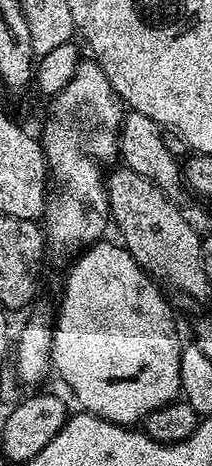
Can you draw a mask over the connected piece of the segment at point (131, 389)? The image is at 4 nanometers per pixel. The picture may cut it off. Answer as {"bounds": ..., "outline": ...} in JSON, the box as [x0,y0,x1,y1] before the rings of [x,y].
{"bounds":[51,241,183,427],"outline":[[[98,241],[82,250],[81,255],[73,263],[73,268],[69,271],[69,276],[65,279],[65,292],[61,295],[61,304],[57,307],[57,319],[53,323],[53,362],[51,364],[54,372],[61,374],[61,379],[73,390],[73,395],[82,403],[84,410],[90,415],[97,415],[100,419],[106,419],[112,423],[117,423],[120,427],[133,427],[140,424],[151,412],[160,407],[167,406],[174,402],[182,394],[181,382],[179,381],[179,357],[183,340],[177,332],[177,323],[173,320],[173,311],[169,308],[169,303],[165,300],[166,292],[155,282],[149,272],[144,271],[133,260],[133,254],[126,251],[124,246],[116,242],[105,243]]]}

